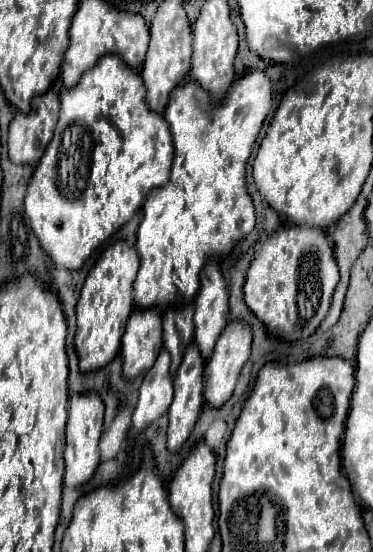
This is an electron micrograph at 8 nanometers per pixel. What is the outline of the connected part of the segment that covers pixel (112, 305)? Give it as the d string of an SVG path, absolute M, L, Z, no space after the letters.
M117 241L103 253L103 257L95 263L91 273L87 275L77 303L77 335L75 335L75 349L83 373L103 369L117 357L125 323L135 307L133 281L137 277L137 271L139 257L135 247L129 245L127 241Z

